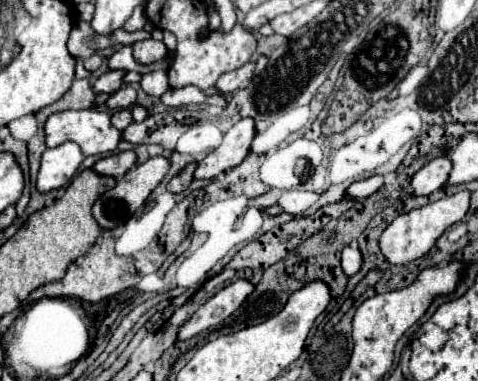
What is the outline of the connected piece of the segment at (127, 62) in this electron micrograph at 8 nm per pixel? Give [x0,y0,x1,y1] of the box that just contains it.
[109,46,157,74]

